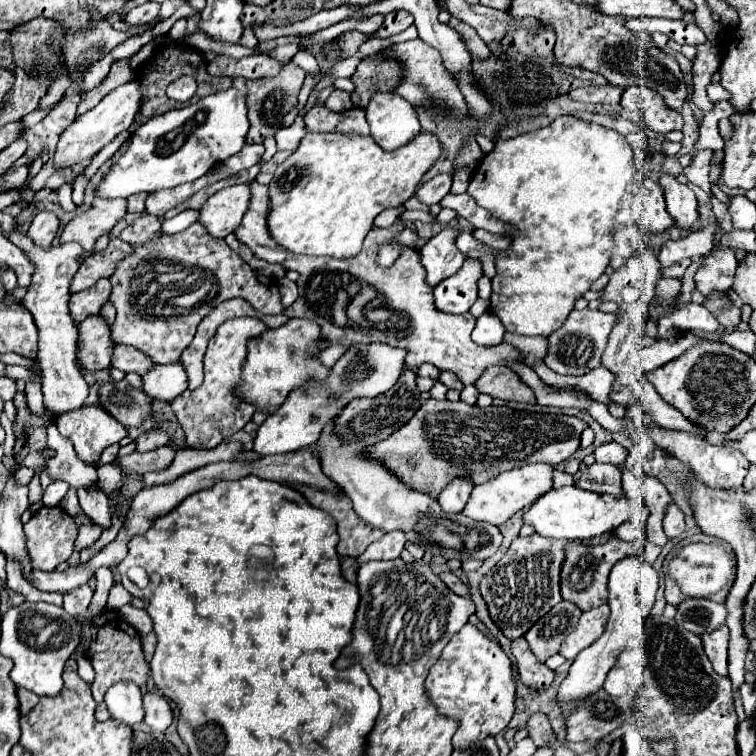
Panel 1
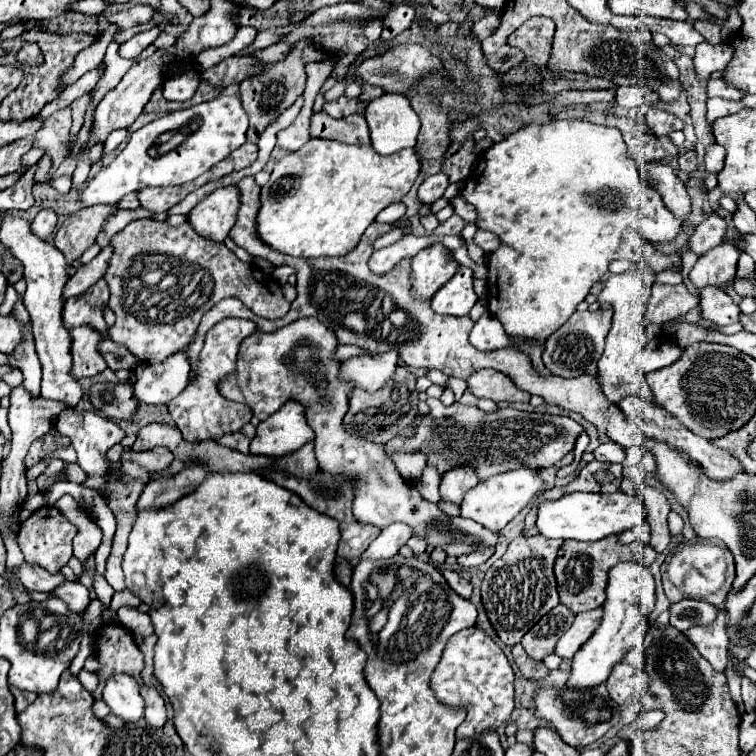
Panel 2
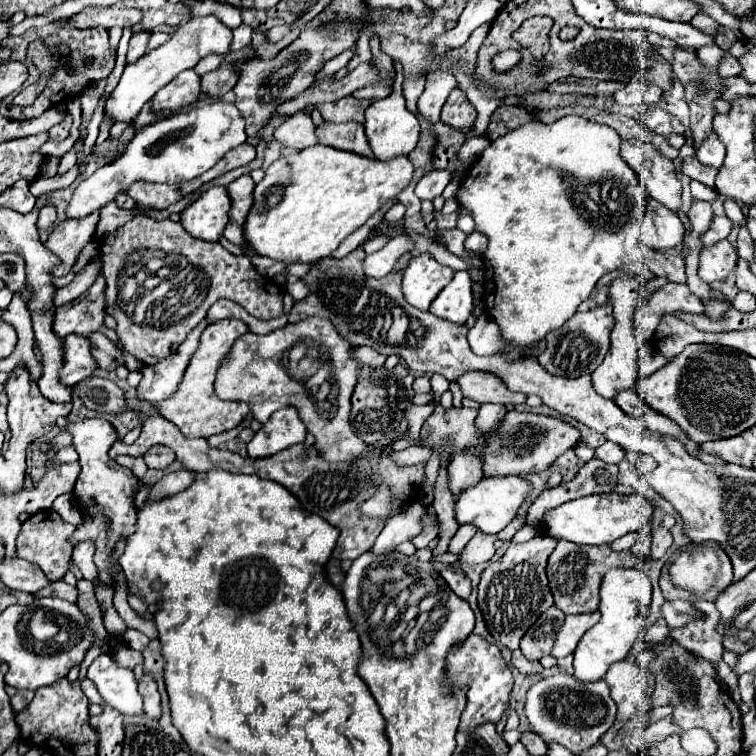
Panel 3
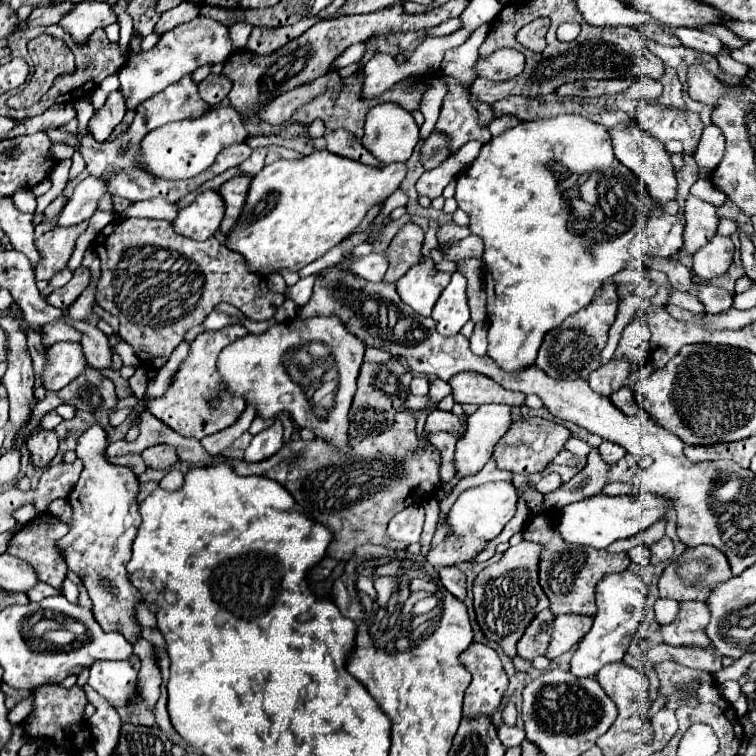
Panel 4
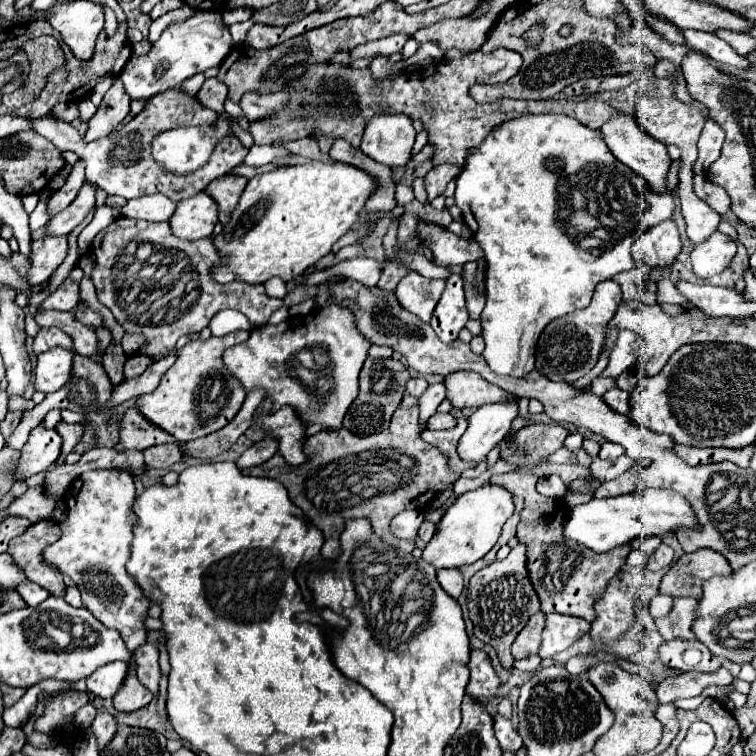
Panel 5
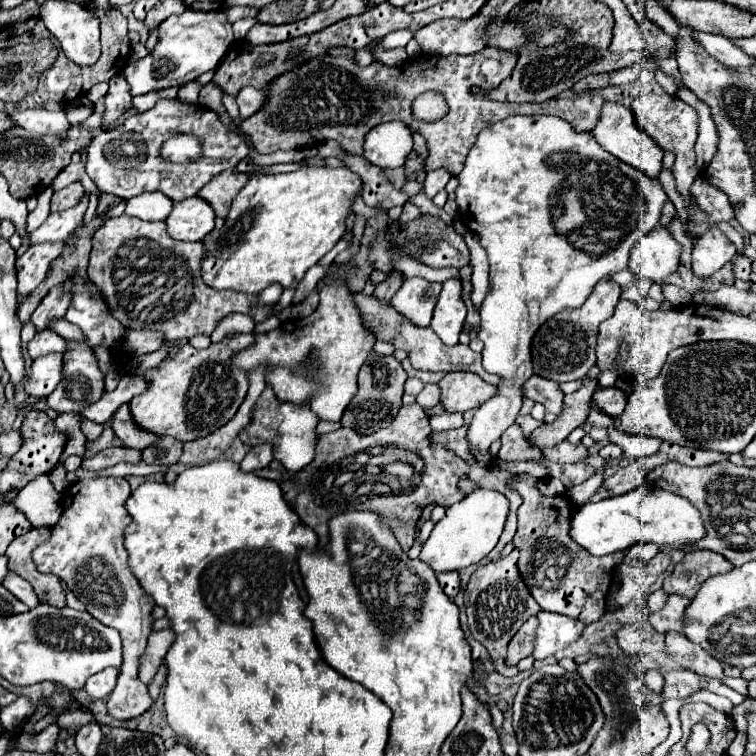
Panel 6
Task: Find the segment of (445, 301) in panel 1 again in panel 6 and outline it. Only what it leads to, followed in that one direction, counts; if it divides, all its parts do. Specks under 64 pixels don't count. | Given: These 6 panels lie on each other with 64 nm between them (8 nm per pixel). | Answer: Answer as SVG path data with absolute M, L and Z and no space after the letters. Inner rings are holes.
M454 278L446 280L442 284L442 292L438 296L430 326L444 344L458 342L464 318L466 318L466 304L462 300L462 282Z

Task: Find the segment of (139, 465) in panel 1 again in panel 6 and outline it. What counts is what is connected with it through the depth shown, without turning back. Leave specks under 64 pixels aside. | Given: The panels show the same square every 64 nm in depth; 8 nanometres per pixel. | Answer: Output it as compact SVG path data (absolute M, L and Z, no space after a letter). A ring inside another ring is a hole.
M160 436L154 444L150 444L150 446L146 446L142 450L142 460L146 464L172 466L182 456L182 446L184 446L184 442L180 442L180 440L172 438L172 436Z

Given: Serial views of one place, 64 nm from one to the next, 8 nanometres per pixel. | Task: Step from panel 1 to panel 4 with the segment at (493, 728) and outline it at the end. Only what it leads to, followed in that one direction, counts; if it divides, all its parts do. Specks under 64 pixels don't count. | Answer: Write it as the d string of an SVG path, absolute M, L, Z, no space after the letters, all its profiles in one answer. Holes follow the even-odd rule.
M474 642L460 660L472 674L464 714L490 716L500 706L502 694L508 688L508 676L502 670L498 654L490 646Z

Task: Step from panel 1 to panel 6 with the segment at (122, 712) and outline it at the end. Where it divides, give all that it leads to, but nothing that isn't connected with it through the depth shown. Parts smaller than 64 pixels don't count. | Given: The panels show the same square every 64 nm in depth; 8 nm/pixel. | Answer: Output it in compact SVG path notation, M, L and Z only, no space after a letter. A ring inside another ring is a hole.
M104 668L102 672L96 672L96 674L92 674L86 680L84 690L94 700L106 698L114 690L114 686L116 686L116 678L118 678L118 670L116 668Z

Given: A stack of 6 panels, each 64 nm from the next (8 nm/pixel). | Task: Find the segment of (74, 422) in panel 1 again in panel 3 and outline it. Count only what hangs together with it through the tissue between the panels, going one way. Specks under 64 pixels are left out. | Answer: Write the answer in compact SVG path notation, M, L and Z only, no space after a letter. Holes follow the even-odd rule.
M60 417L56 420L56 426L60 428L68 428L74 436L74 450L80 456L80 464L82 464L82 472L80 478L76 482L74 488L74 498L76 504L80 508L80 514L84 518L84 522L76 528L76 532L70 536L72 546L76 546L78 542L84 540L92 540L96 546L94 552L94 564L98 568L98 582L112 586L116 582L116 576L122 572L118 564L110 562L112 550L116 546L118 540L126 540L130 534L134 534L136 530L136 506L134 506L134 496L138 492L138 478L134 478L134 474L122 466L118 466L110 456L108 450L110 446L116 442L116 430L112 428L112 424L108 424L102 418L88 418L88 420L80 420L76 424L68 424L67 417Z

